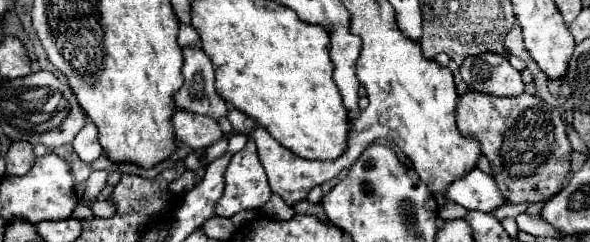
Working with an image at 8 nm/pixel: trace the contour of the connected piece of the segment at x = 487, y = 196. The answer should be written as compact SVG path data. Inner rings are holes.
M478 168L470 170L470 174L466 174L464 178L460 176L458 180L450 182L444 196L468 210L480 210L480 212L490 212L506 202L494 178Z

